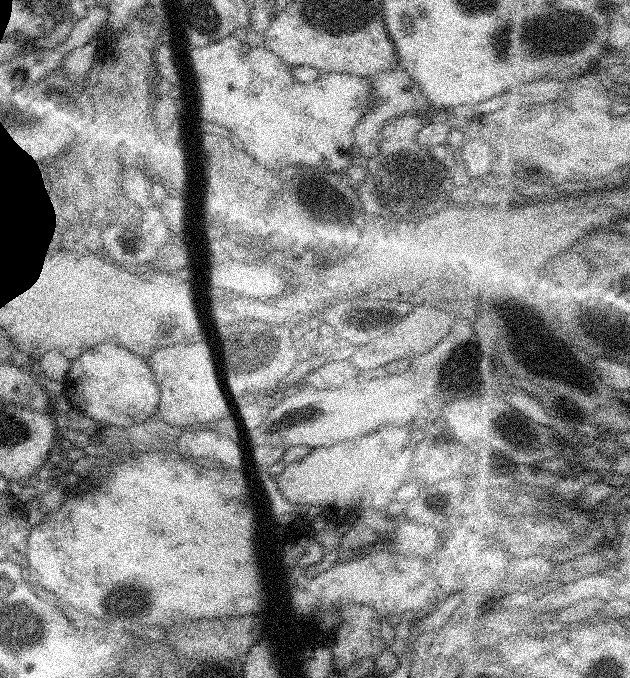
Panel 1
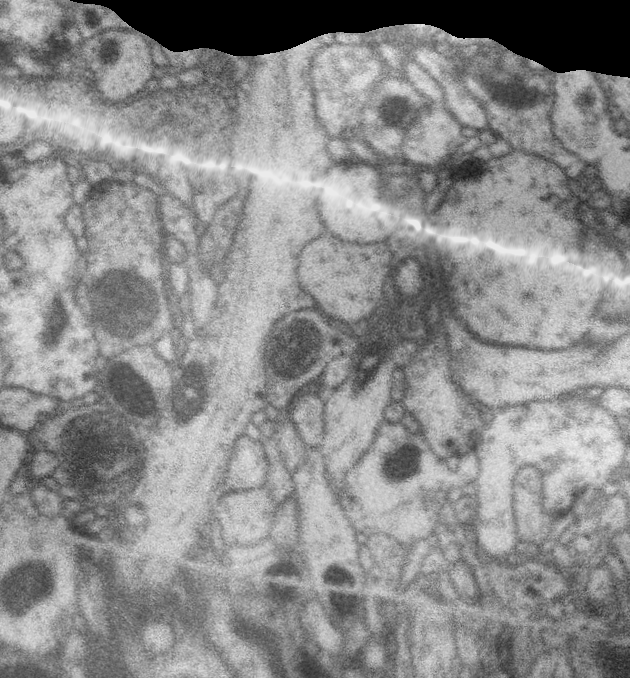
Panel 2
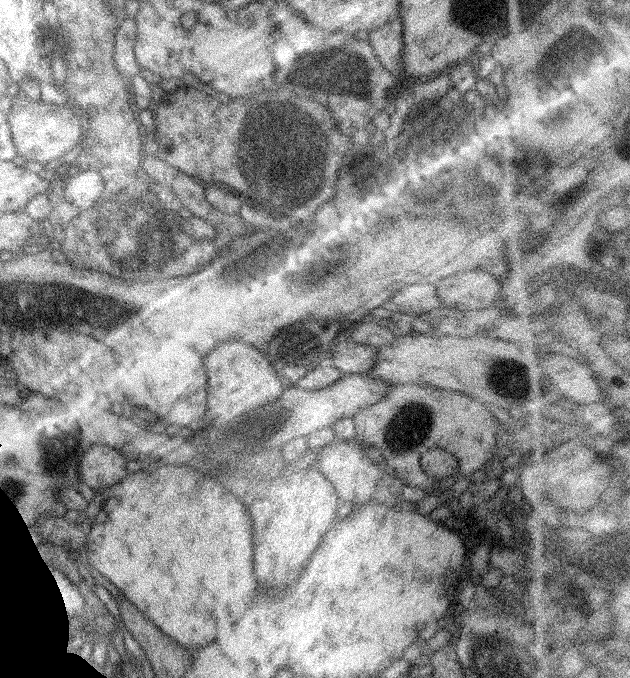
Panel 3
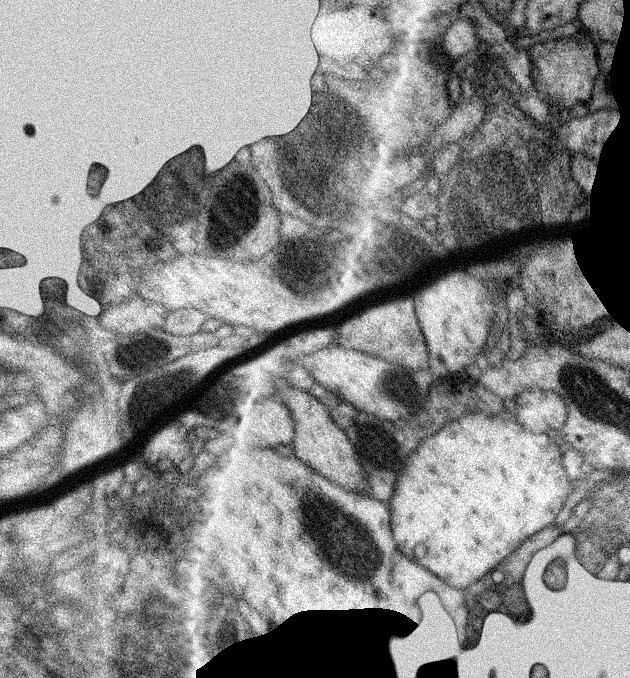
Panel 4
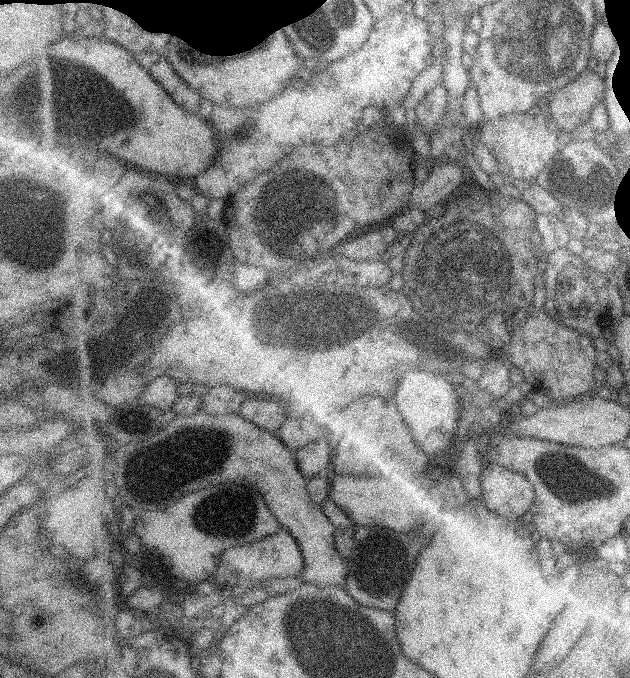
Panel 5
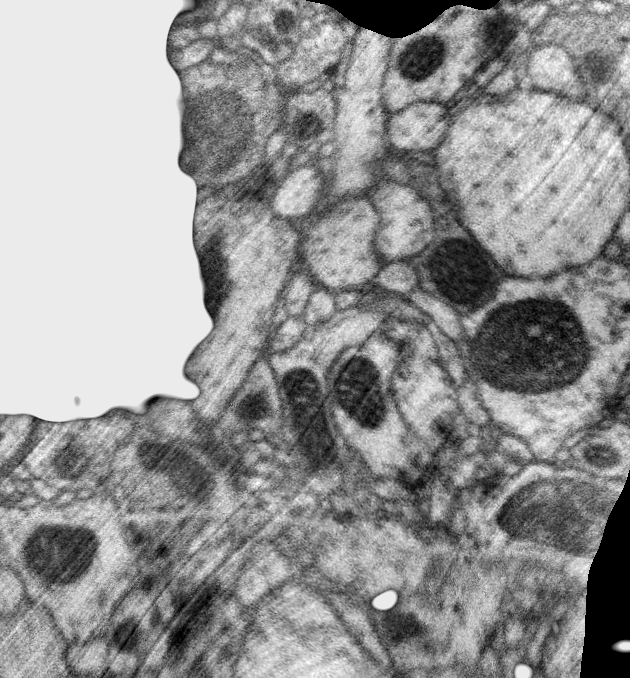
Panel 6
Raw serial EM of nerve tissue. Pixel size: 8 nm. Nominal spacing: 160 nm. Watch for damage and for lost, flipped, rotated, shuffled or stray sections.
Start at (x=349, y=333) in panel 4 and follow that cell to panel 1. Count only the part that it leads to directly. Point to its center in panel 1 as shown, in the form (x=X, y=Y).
(x=195, y=389)

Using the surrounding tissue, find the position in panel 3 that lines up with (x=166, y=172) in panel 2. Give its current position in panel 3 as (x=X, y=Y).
(x=143, y=177)

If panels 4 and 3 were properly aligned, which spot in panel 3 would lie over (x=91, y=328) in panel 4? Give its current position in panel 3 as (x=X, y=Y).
(x=522, y=289)

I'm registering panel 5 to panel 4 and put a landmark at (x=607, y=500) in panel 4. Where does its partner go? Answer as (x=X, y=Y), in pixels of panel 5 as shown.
(x=590, y=590)

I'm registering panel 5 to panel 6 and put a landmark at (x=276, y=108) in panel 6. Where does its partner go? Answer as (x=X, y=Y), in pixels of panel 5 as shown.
(x=496, y=334)

